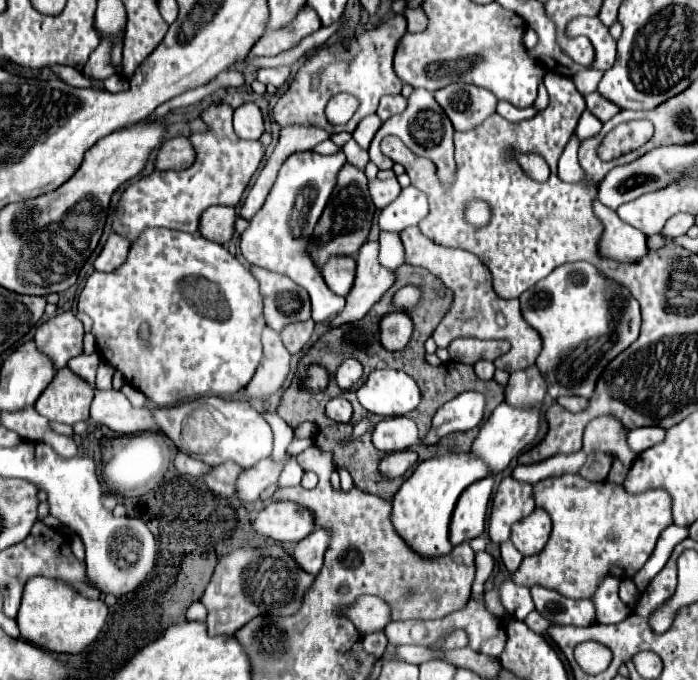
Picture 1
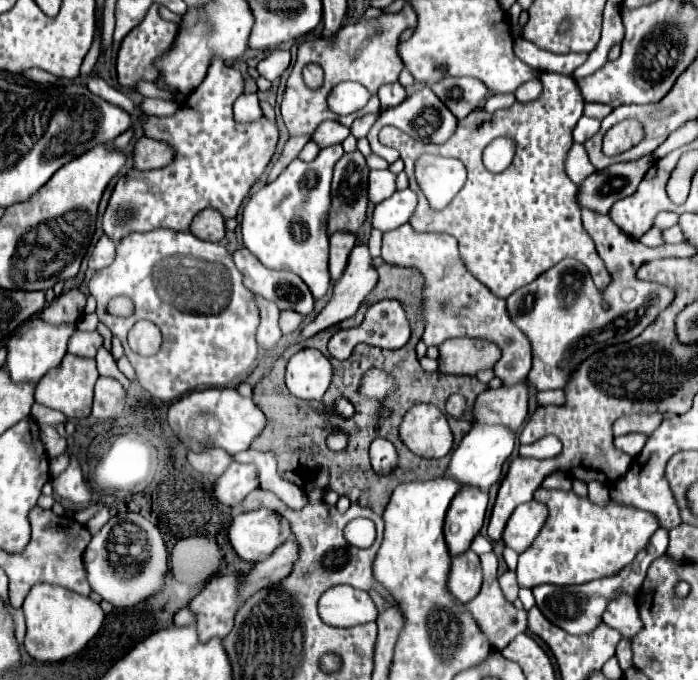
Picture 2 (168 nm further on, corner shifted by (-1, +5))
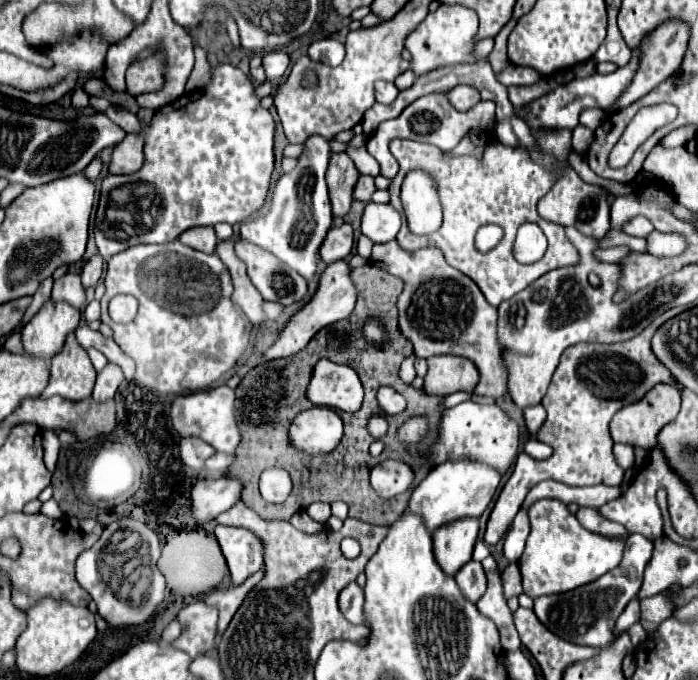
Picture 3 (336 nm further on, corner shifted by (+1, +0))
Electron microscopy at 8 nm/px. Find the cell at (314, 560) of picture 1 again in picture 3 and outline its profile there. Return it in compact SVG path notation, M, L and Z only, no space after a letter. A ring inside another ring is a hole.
M260 569L258 573L254 573L252 577L248 577L248 579L246 579L244 583L240 583L240 585L232 585L232 587L228 587L228 589L216 589L214 593L210 593L210 595L204 599L208 605L218 607L218 611L220 611L220 619L218 619L218 631L220 631L220 633L226 631L226 627L228 627L228 623L232 621L234 613L238 611L240 603L246 599L248 591L252 591L252 587L254 587L256 583L260 583L262 577L264 577L264 569Z

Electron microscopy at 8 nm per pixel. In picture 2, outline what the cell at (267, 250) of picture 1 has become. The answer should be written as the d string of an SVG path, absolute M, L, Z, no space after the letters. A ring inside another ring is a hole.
M334 144L320 150L312 162L292 162L274 182L248 200L240 222L244 246L264 266L298 274L310 286L314 298L322 298L330 288L328 232L324 228L330 212L332 168L342 154L342 146Z

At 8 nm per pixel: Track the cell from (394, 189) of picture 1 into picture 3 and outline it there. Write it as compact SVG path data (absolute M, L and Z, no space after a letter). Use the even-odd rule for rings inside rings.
M360 175L358 183L356 183L356 189L354 189L354 199L362 201L362 203L370 203L374 191L376 191L374 177L370 177L370 175Z

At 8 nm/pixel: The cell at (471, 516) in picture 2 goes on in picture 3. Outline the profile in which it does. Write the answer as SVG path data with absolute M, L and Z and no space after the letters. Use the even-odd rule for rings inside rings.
M456 519L454 523L446 523L432 533L434 555L440 563L442 571L454 575L462 565L472 559L472 549L478 537L478 519Z

